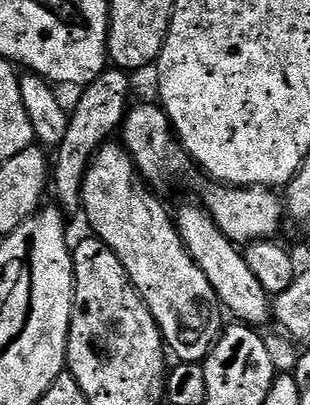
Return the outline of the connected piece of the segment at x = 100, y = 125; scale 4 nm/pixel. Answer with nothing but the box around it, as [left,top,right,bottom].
[51,68,133,219]

